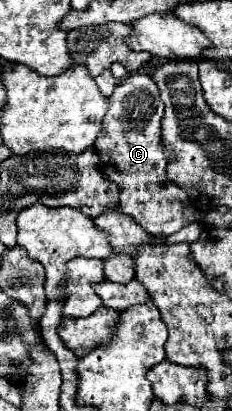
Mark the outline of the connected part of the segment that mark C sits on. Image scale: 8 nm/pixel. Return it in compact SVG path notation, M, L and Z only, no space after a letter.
M134 73L116 85L108 113L104 115L104 133L96 137L100 169L112 183L118 185L120 209L134 217L136 223L150 235L172 235L190 221L204 223L204 211L188 205L188 193L168 181L168 153L164 153L164 147L160 145L162 115L164 103L156 83L150 75Z

